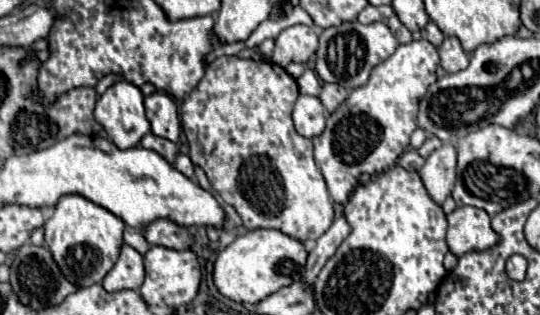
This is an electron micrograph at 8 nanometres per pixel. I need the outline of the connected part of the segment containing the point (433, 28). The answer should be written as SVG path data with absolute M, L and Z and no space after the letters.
M433 21L427 23L427 27L421 31L421 35L423 35L423 39L427 39L429 43L433 43L435 47L439 47L439 45L443 43L443 33L439 31L439 27L437 27Z

